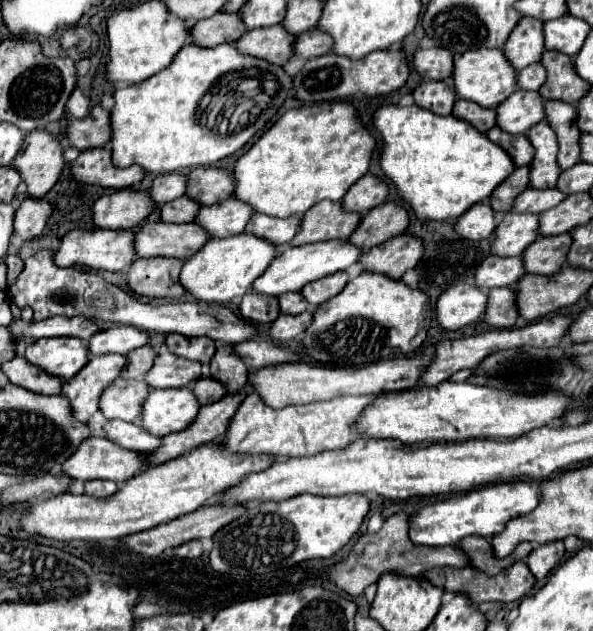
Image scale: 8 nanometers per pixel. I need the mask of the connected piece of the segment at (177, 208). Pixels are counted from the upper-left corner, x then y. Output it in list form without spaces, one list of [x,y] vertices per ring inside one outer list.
[[[179,197],[161,207],[161,221],[165,223],[189,223],[199,211],[199,203],[189,197]]]

